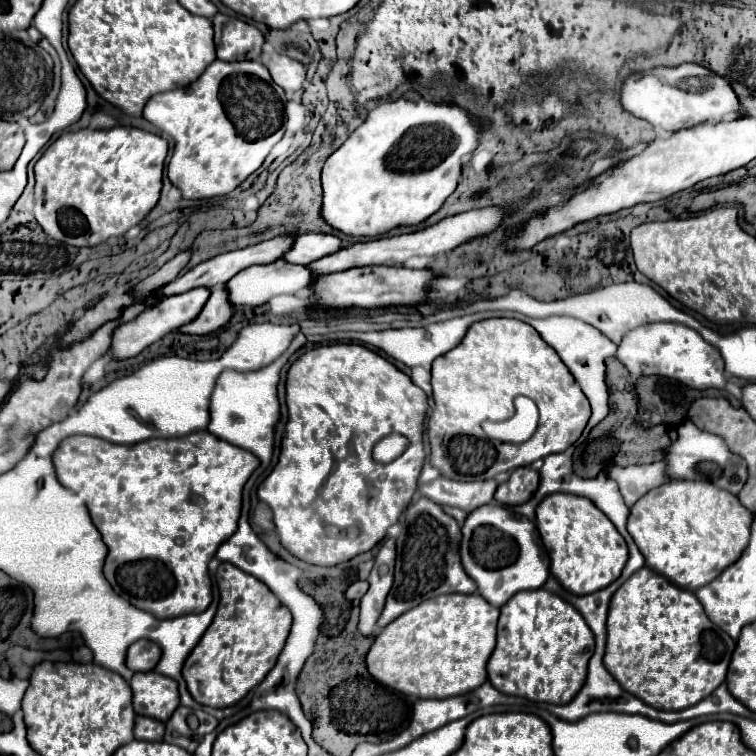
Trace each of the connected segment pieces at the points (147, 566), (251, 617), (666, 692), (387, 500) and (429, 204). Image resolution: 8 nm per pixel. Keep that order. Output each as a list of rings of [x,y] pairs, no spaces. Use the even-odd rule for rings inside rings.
[[[197,431],[177,439],[147,439],[135,445],[115,445],[105,439],[71,435],[53,453],[57,479],[63,487],[79,489],[107,545],[103,575],[113,591],[131,605],[159,617],[179,617],[201,613],[211,603],[211,579],[207,565],[217,547],[237,529],[241,511],[241,491],[249,475],[259,467],[259,459],[209,431]]]
[[[221,563],[215,581],[219,587],[219,607],[213,617],[213,623],[201,637],[201,641],[195,645],[191,655],[187,657],[183,665],[183,679],[187,681],[187,689],[191,697],[209,707],[229,707],[237,701],[241,701],[255,685],[263,681],[263,677],[273,669],[277,663],[277,657],[285,645],[285,639],[289,635],[291,627],[291,611],[279,603],[279,599],[253,575],[247,575],[245,571],[237,569],[231,563]]]
[[[649,567],[635,571],[611,599],[607,617],[607,651],[603,663],[623,689],[655,709],[681,711],[711,695],[711,691],[715,691],[727,677],[733,649],[735,641],[709,621],[693,591],[673,585]]]
[[[335,343],[335,345],[325,345],[325,347],[315,347],[307,353],[303,353],[289,369],[287,373],[287,407],[289,407],[289,421],[285,425],[285,435],[283,435],[283,441],[281,441],[281,455],[279,455],[279,461],[277,465],[273,467],[273,471],[263,479],[263,483],[257,487],[257,497],[267,503],[273,511],[273,521],[275,521],[275,529],[279,533],[279,539],[281,539],[281,545],[293,553],[297,559],[301,561],[307,561],[311,565],[331,567],[337,565],[337,563],[343,563],[343,561],[349,561],[353,559],[355,555],[361,555],[369,549],[373,549],[387,533],[387,529],[391,525],[397,523],[397,519],[401,517],[403,513],[403,507],[413,499],[415,495],[415,483],[417,483],[417,477],[419,477],[419,471],[421,471],[421,465],[423,465],[423,459],[425,459],[425,451],[423,451],[423,433],[421,433],[421,425],[423,425],[423,419],[425,419],[425,413],[427,413],[427,395],[411,383],[411,379],[401,373],[395,365],[391,365],[385,357],[381,357],[379,353],[363,347],[363,345],[357,345],[357,343]],[[389,433],[401,433],[409,439],[409,445],[407,449],[403,451],[403,455],[399,455],[397,459],[393,459],[391,463],[387,465],[381,465],[381,463],[375,463],[373,457],[371,457],[371,449],[373,445],[389,435]]]
[[[409,93],[397,101],[387,101],[375,107],[365,123],[357,127],[351,137],[325,161],[323,167],[323,205],[321,217],[333,229],[353,237],[377,237],[389,233],[399,225],[419,225],[441,209],[445,199],[455,191],[463,157],[475,151],[479,131],[487,121],[469,117],[457,105],[435,105],[417,93]]]

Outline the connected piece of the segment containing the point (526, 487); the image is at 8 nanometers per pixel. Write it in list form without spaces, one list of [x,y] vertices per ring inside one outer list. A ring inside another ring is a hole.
[[[519,467],[497,487],[495,501],[501,505],[521,505],[533,497],[539,487],[539,473],[531,467]]]

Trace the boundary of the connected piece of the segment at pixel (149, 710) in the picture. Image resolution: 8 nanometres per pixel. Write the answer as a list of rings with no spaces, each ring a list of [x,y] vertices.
[[[155,671],[135,673],[129,685],[133,689],[133,707],[137,715],[167,721],[179,707],[177,681],[165,675],[159,675]]]

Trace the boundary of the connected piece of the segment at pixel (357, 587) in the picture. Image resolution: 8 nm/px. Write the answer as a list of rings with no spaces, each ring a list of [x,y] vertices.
[[[355,581],[355,583],[351,583],[351,585],[347,587],[345,597],[347,597],[349,601],[361,599],[361,597],[363,597],[363,593],[365,593],[367,589],[369,589],[369,583],[367,583],[367,581]]]

